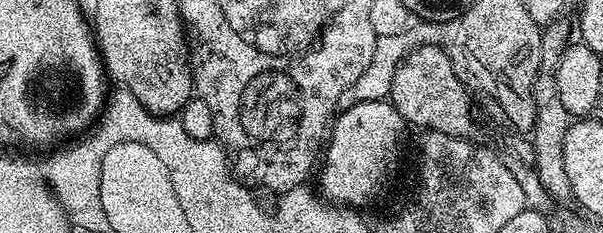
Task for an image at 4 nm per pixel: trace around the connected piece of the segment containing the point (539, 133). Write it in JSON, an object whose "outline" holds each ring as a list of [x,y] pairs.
{"outline":[[[562,16],[556,22],[550,22],[544,27],[539,40],[539,72],[535,76],[535,124],[531,131],[531,141],[534,146],[532,165],[537,172],[541,187],[554,203],[570,201],[567,170],[563,168],[563,140],[571,125],[571,115],[563,108],[563,100],[559,100],[559,88],[555,84],[555,76],[559,72],[559,60],[563,60],[563,52],[571,45],[569,38],[568,17]]]}

